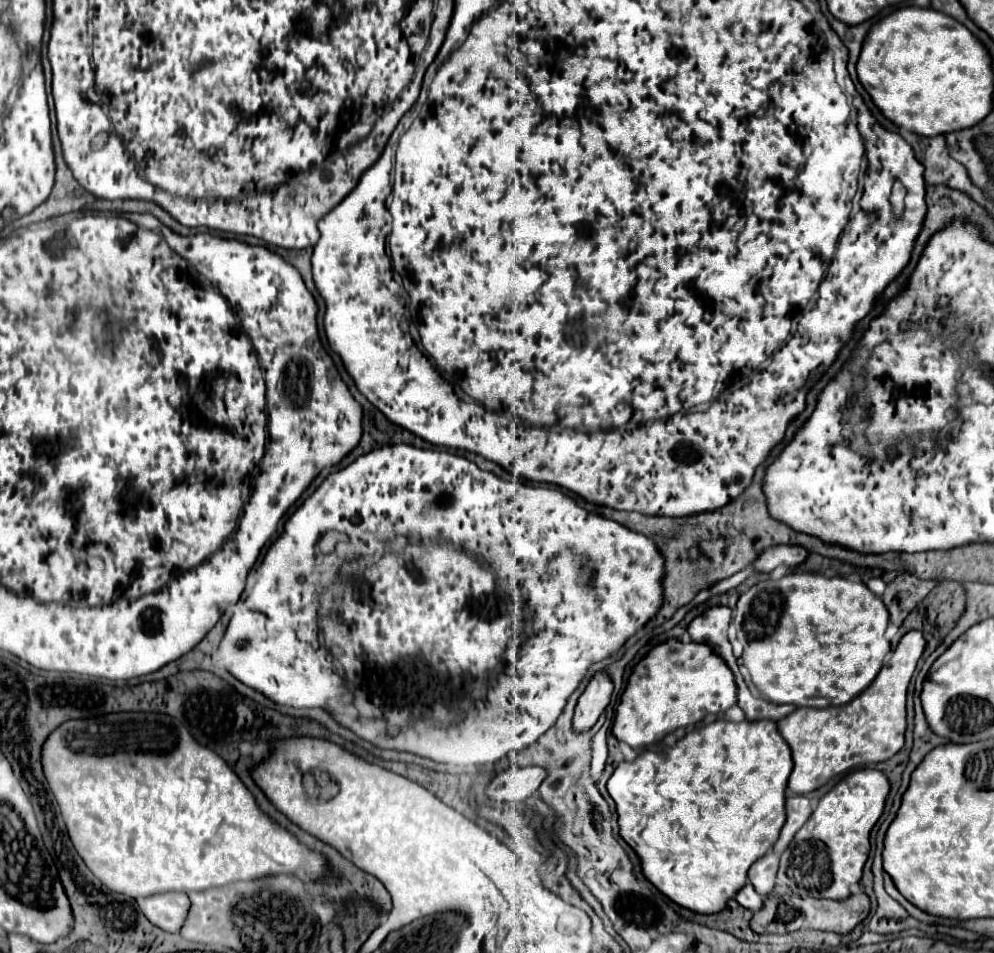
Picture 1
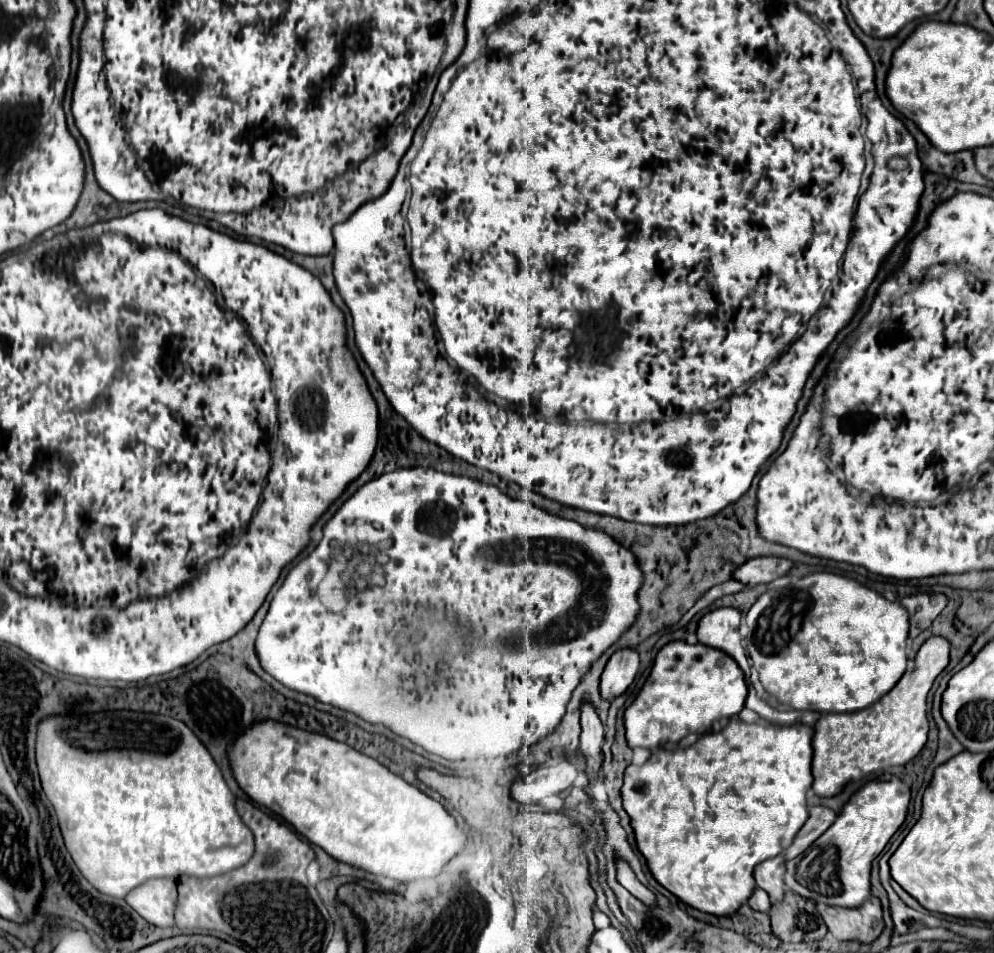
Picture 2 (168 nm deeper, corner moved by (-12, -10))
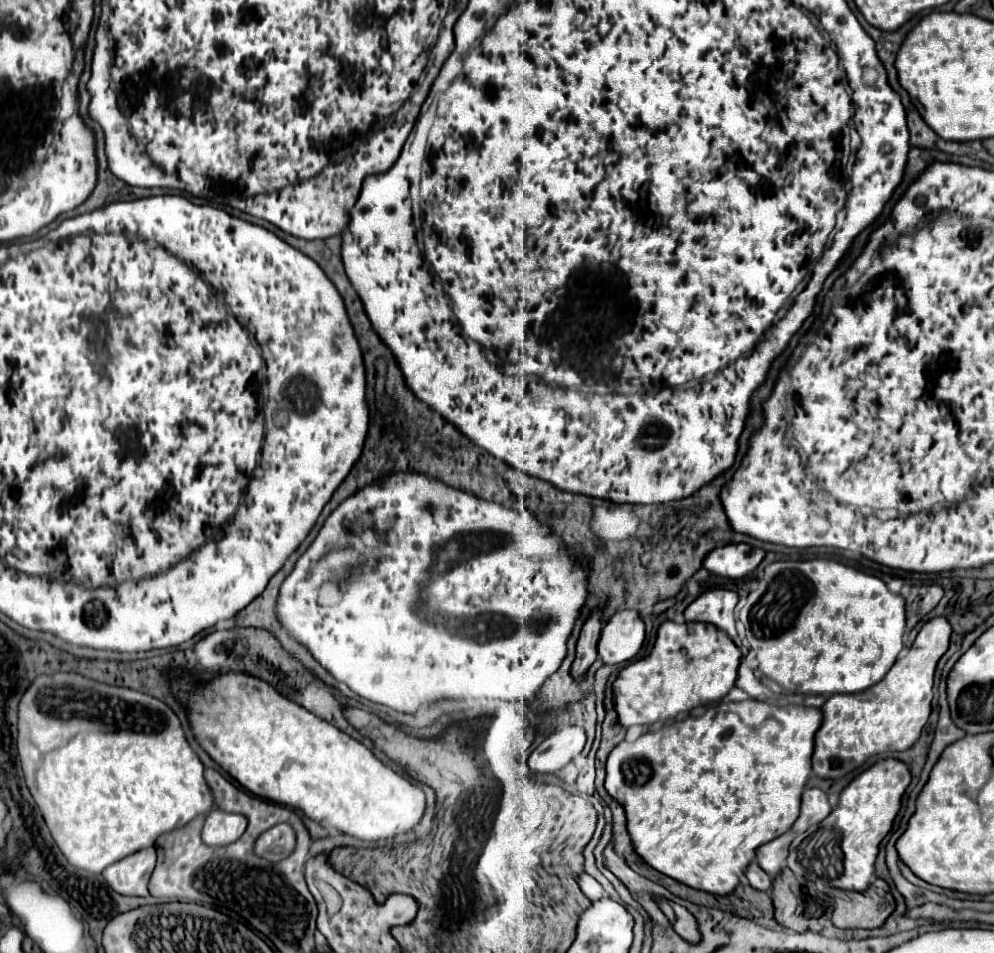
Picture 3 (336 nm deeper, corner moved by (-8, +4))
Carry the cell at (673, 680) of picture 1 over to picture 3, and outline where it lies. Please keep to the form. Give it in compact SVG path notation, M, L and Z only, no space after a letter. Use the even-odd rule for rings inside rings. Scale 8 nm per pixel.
M663 622L657 630L651 654L623 668L613 684L619 722L625 728L633 724L651 726L659 720L675 720L677 714L689 712L697 706L723 700L735 686L739 662L739 648L717 626L703 622Z

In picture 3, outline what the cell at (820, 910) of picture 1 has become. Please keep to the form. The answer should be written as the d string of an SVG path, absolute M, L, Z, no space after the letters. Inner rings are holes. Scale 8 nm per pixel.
M879 878L863 892L831 888L829 896L835 902L831 922L837 928L879 928L895 908L887 884Z

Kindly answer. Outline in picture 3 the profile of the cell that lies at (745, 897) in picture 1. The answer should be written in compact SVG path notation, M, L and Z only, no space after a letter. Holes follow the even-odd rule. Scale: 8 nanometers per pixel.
M755 862L749 864L745 876L747 876L749 884L751 884L755 890L761 890L761 892L767 892L767 894L771 892L771 878L769 878Z

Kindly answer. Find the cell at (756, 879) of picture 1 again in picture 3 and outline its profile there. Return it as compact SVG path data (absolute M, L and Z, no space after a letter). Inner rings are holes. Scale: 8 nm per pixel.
M785 832L779 838L757 848L755 862L759 862L759 866L763 866L763 870L767 870L767 874L771 874L771 878L775 878L783 870L785 858L787 858L787 848L793 838L795 838L793 832Z

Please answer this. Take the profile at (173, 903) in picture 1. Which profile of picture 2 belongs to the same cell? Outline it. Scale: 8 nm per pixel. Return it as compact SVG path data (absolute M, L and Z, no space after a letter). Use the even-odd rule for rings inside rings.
M159 878L159 880L147 880L145 884L133 888L125 896L125 902L151 924L173 926L175 896L177 896L175 880Z

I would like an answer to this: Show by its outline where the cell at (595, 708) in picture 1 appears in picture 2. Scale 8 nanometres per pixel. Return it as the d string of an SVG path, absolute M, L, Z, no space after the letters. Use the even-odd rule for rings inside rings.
M635 648L617 650L609 658L609 662L601 674L601 696L605 700L611 700L611 698L617 698L619 694L623 694L627 690L627 686L633 682L635 674L639 670L639 664L641 664L641 658Z

